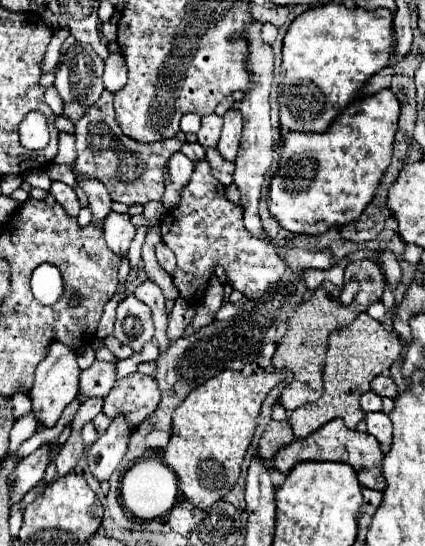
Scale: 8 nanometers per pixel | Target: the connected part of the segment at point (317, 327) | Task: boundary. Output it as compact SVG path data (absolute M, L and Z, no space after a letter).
M324 281L320 287L316 287L310 293L310 297L296 309L294 317L288 319L288 331L278 341L276 353L272 357L272 365L276 369L290 369L294 373L294 381L288 387L284 387L282 395L280 395L280 403L288 411L294 411L296 407L306 405L306 403L314 403L322 395L322 389L324 389L322 369L324 369L330 333L334 329L348 327L356 319L358 313L366 311L366 307L360 305L356 299L348 307L340 305L340 301L338 301L340 291L342 289L330 281Z

